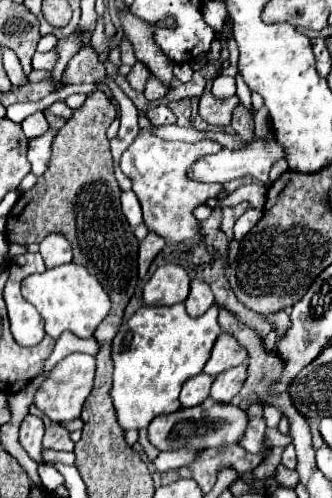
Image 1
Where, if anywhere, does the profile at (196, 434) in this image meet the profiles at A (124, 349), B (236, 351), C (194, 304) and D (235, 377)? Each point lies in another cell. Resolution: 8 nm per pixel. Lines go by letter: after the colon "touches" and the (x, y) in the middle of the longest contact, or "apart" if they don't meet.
A: touches (161, 415)
B: apart
C: apart
D: touches (218, 400)

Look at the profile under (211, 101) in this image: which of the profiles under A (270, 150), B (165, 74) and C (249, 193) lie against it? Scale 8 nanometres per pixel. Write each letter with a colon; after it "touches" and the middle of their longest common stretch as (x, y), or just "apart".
A: apart
B: apart
C: apart

